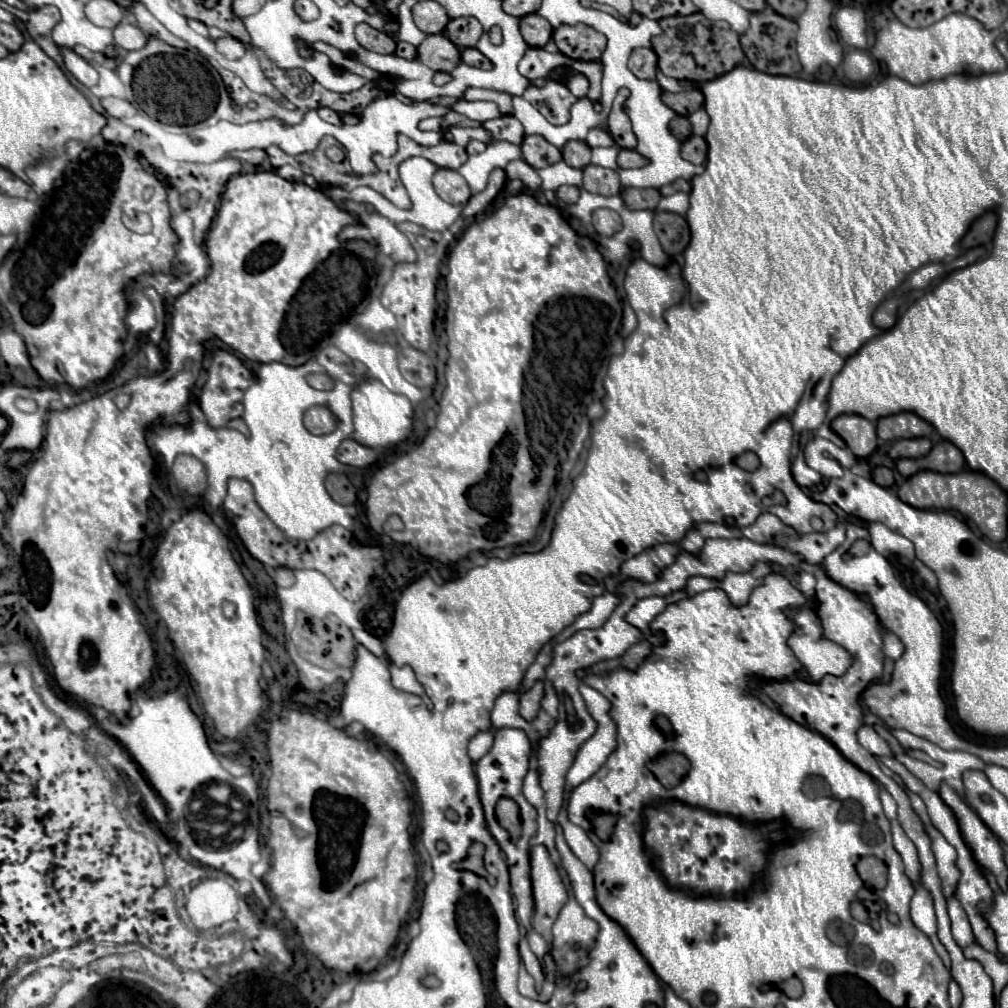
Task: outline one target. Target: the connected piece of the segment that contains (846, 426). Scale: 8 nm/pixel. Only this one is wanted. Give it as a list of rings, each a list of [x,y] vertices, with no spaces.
[[[839,415],[831,421],[831,429],[847,443],[857,457],[869,457],[877,447],[875,425],[859,415]]]

